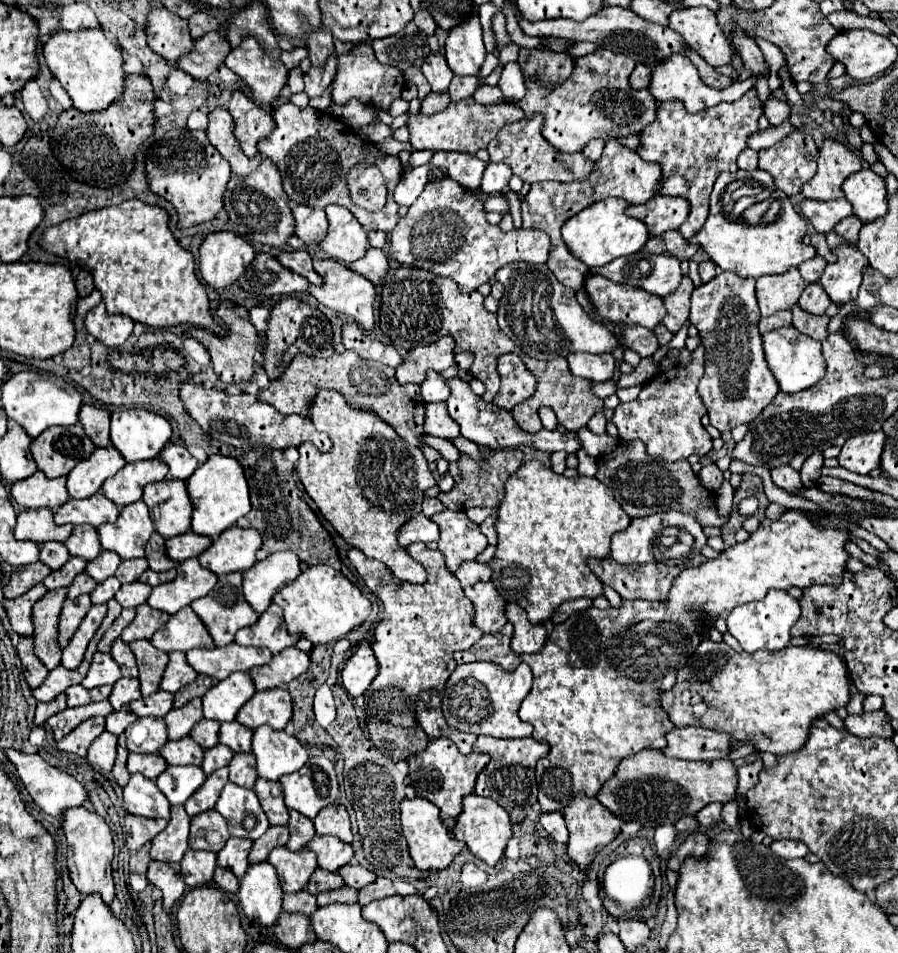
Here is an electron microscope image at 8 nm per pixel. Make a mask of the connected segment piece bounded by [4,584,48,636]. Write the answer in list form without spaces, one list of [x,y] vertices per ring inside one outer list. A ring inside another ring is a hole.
[[[36,584],[34,588],[30,588],[28,594],[22,594],[20,598],[12,598],[12,600],[4,600],[4,608],[8,612],[12,630],[18,632],[20,636],[30,636],[32,634],[32,606],[36,604],[36,600],[40,600],[44,594],[48,592],[48,588],[44,588],[44,584]]]

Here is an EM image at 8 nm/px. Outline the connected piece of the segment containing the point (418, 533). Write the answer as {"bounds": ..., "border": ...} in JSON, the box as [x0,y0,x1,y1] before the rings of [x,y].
{"bounds":[398,514,440,548],"border":[[[418,514],[418,516],[410,518],[410,520],[402,526],[402,530],[398,532],[398,542],[400,542],[400,546],[404,546],[404,548],[408,548],[408,546],[414,544],[414,542],[430,544],[430,542],[434,542],[436,538],[440,538],[438,526],[436,526],[430,518],[426,518],[424,514]]]}

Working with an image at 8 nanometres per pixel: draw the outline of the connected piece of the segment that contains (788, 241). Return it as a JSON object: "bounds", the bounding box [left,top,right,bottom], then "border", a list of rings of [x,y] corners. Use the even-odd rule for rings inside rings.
{"bounds":[692,170,816,276],"border":[[[738,170],[734,174],[720,174],[712,196],[710,196],[710,216],[706,220],[706,224],[702,226],[702,230],[692,238],[692,242],[700,244],[712,258],[712,262],[720,268],[720,270],[734,270],[740,276],[766,276],[766,274],[784,274],[788,272],[788,268],[798,268],[802,262],[810,260],[816,256],[816,250],[812,246],[806,246],[802,240],[808,232],[808,222],[794,210],[790,198],[778,190],[774,186],[774,180],[768,172],[764,170],[756,170],[756,172],[744,172]],[[734,180],[754,180],[758,182],[762,188],[770,190],[772,196],[776,196],[776,202],[772,204],[772,208],[776,210],[776,216],[772,212],[770,222],[768,224],[748,224],[746,220],[730,220],[724,212],[722,206],[722,188],[726,188],[730,182]]]}

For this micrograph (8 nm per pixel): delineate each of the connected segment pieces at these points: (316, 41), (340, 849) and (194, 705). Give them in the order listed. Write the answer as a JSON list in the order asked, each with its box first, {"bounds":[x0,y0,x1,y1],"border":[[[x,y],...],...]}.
[{"bounds":[306,30,334,68],"border":[[[318,30],[308,34],[306,46],[310,50],[310,62],[314,68],[324,68],[326,60],[334,56],[334,38],[328,30]]]},{"bounds":[306,836,354,872],"border":[[[314,836],[306,844],[306,848],[316,852],[318,866],[328,872],[338,872],[342,866],[350,864],[354,856],[354,850],[350,844],[340,842],[338,838],[332,838],[332,836]]]},{"bounds":[166,698,202,740],"border":[[[194,698],[182,708],[174,708],[166,714],[168,724],[168,738],[170,740],[182,740],[190,736],[190,730],[202,720],[202,700]]]}]

